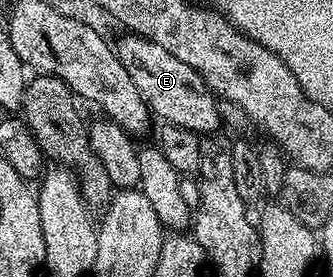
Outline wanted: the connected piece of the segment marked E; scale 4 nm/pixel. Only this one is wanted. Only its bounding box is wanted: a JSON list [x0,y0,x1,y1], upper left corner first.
[116,33,220,132]

